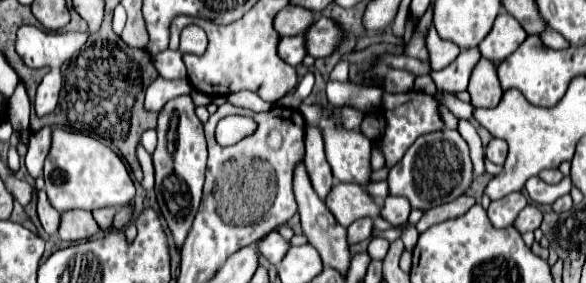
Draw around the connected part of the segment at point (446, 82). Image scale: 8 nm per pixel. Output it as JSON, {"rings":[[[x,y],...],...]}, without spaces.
{"rings":[[[478,47],[464,49],[464,51],[460,51],[460,55],[446,69],[442,69],[442,71],[432,70],[430,77],[434,79],[434,83],[440,91],[446,91],[446,93],[466,91],[470,73],[476,67],[476,63],[480,61],[480,57],[482,55],[480,55]]]}

